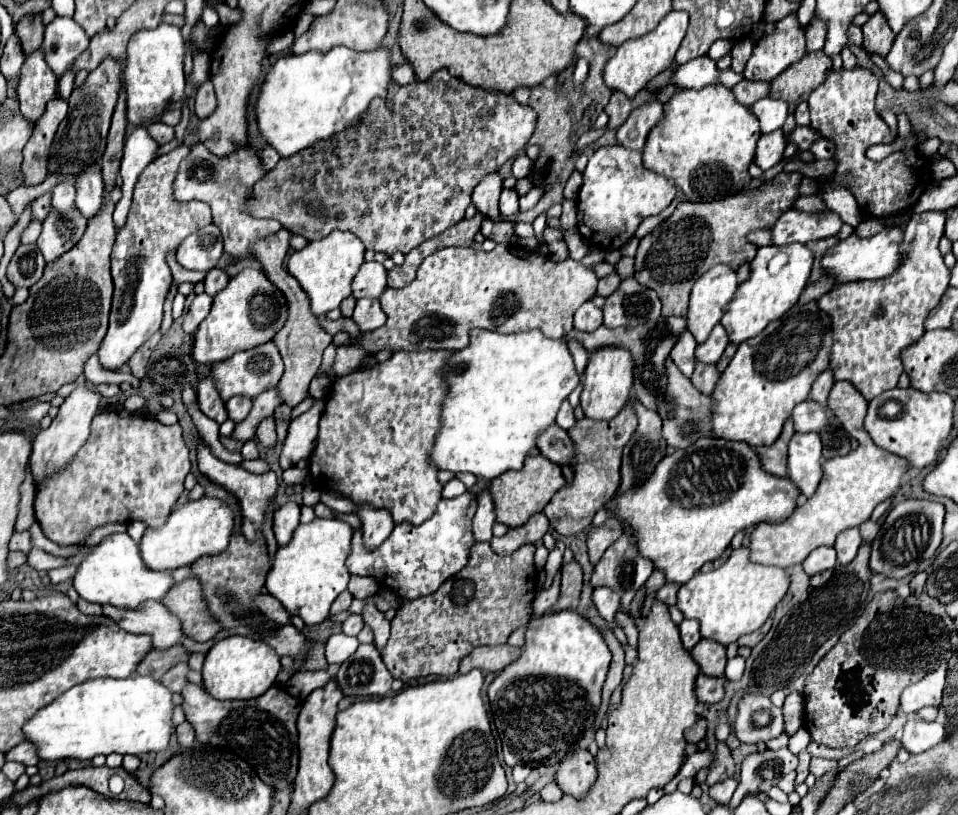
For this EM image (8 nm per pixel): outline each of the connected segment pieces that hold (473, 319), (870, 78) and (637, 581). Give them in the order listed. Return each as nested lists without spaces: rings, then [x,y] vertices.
[[[498,244],[492,252],[476,250],[476,248],[442,248],[436,254],[428,256],[416,274],[416,280],[410,282],[404,288],[388,288],[382,294],[382,310],[386,312],[388,320],[382,328],[374,332],[362,332],[354,324],[354,320],[340,318],[336,322],[320,318],[324,330],[330,334],[336,334],[340,330],[350,334],[352,346],[362,348],[366,354],[376,354],[380,350],[460,350],[468,346],[470,330],[472,328],[484,328],[494,330],[500,334],[520,332],[520,330],[532,330],[538,328],[548,338],[562,338],[566,332],[572,330],[572,316],[580,308],[582,302],[590,300],[596,292],[598,276],[594,270],[584,268],[576,260],[564,260],[564,262],[552,262],[550,258],[538,256],[536,252],[524,250],[520,246],[510,244]]]
[[[866,68],[854,70],[832,70],[826,80],[812,90],[808,104],[810,104],[810,120],[816,130],[822,132],[824,138],[832,140],[836,146],[834,160],[836,170],[830,178],[834,184],[848,188],[858,208],[868,212],[874,218],[890,216],[896,212],[904,212],[906,207],[914,206],[922,195],[922,189],[928,189],[933,179],[930,174],[930,158],[912,152],[892,152],[882,162],[872,162],[866,158],[866,148],[872,144],[892,144],[894,134],[886,126],[886,122],[876,112],[876,98],[878,92],[878,78]]]
[[[624,530],[624,534],[604,552],[602,562],[594,566],[590,582],[592,586],[612,588],[620,596],[620,610],[626,612],[652,572],[652,562],[638,554],[632,532]]]

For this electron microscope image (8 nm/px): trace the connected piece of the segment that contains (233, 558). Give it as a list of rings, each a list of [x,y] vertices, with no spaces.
[[[232,534],[230,546],[224,552],[216,554],[216,556],[202,556],[190,568],[192,568],[192,574],[202,584],[202,598],[208,604],[212,618],[218,624],[222,624],[222,628],[228,630],[230,634],[240,634],[240,636],[248,636],[248,638],[266,642],[268,646],[272,646],[276,650],[278,656],[294,658],[304,648],[310,650],[314,646],[292,624],[282,626],[272,620],[264,620],[262,612],[258,612],[258,608],[254,604],[254,598],[260,594],[260,590],[264,586],[266,572],[270,570],[268,544],[264,538],[254,540],[254,544],[250,544],[250,540],[246,540],[242,534]]]

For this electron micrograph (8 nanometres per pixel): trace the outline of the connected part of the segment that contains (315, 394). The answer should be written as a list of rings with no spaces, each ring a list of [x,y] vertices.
[[[318,376],[310,382],[310,396],[312,398],[324,398],[328,388],[330,388],[330,380],[326,376]]]

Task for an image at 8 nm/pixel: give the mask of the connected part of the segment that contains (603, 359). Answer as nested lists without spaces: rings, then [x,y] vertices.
[[[600,348],[590,356],[588,368],[584,372],[584,390],[580,396],[580,406],[586,418],[594,420],[612,420],[624,404],[630,400],[632,392],[632,356],[622,348]]]

